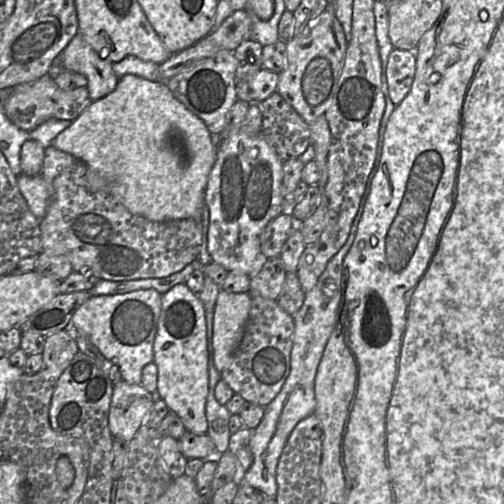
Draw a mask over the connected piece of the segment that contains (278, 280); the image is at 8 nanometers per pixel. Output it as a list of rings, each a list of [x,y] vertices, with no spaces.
[[[280,256],[269,257],[260,272],[250,278],[250,296],[277,300],[283,288],[286,273]]]

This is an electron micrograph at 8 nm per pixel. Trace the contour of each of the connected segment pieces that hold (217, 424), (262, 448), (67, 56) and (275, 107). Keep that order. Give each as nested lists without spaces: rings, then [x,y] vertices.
[[[205,308],[207,324],[207,350],[208,350],[208,370],[209,370],[209,390],[206,399],[206,418],[208,423],[207,434],[213,440],[218,453],[228,450],[230,429],[229,418],[231,413],[221,405],[215,398],[214,391],[217,382],[221,379],[221,374],[214,365],[212,334],[214,321],[214,308]]]
[[[382,116],[380,127],[379,128],[379,138],[377,142],[377,154],[376,159],[374,162],[373,169],[368,177],[366,186],[369,186],[369,189],[367,192],[364,192],[359,208],[357,211],[357,214],[353,220],[349,236],[344,243],[344,245],[340,248],[340,250],[329,260],[329,262],[326,265],[325,270],[320,275],[316,285],[314,288],[308,292],[305,293],[305,299],[301,306],[301,308],[294,314],[291,315],[294,320],[295,330],[293,335],[293,346],[291,350],[291,365],[290,365],[290,373],[280,390],[280,392],[277,394],[277,396],[267,405],[264,407],[264,416],[260,422],[260,424],[252,430],[251,438],[250,438],[250,449],[253,454],[253,463],[250,466],[250,468],[243,473],[243,477],[241,480],[241,485],[250,485],[251,487],[259,490],[265,497],[276,499],[277,491],[278,491],[278,485],[276,480],[276,470],[277,465],[280,459],[280,456],[283,452],[283,449],[289,439],[290,434],[292,433],[295,426],[304,418],[310,416],[314,413],[315,407],[316,407],[316,399],[315,399],[315,392],[314,392],[314,385],[315,385],[315,377],[317,373],[318,366],[320,364],[324,349],[326,347],[326,344],[328,342],[328,339],[330,338],[335,325],[336,321],[338,320],[338,307],[340,304],[340,298],[341,298],[341,289],[342,289],[342,273],[343,273],[343,263],[344,258],[348,254],[350,248],[352,247],[352,244],[354,242],[358,225],[361,220],[364,207],[367,201],[367,198],[369,196],[371,185],[374,179],[374,175],[377,172],[378,164],[379,164],[379,158],[381,158],[382,154],[382,148],[383,148],[383,141],[384,141],[384,133],[386,129],[386,125],[388,122],[389,116]]]
[[[78,33],[60,53],[60,68],[86,77],[86,88],[92,102],[112,93],[119,80],[112,63],[102,60]]]
[[[276,91],[259,103],[261,135],[282,161],[296,159],[311,145],[307,123]]]

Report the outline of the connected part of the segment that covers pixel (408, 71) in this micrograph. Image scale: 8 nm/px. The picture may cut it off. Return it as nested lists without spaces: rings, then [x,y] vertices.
[[[394,48],[389,54],[386,76],[392,102],[398,105],[411,89],[416,72],[414,51]]]

